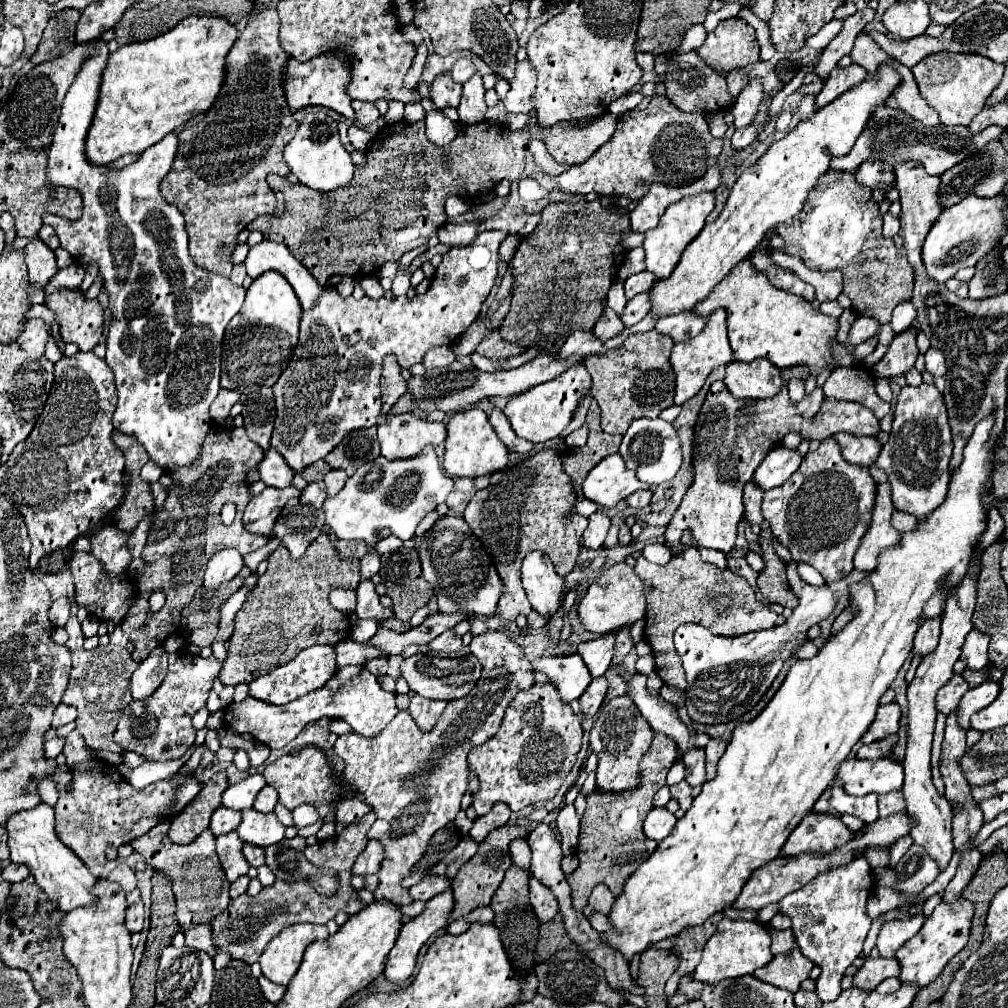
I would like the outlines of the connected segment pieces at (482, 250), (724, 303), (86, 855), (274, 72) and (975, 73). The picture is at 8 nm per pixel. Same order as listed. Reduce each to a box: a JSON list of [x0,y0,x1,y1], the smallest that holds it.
[[272,230,508,472],[694,258,838,376],[54,730,202,878],[160,10,296,276],[912,52,1004,126]]

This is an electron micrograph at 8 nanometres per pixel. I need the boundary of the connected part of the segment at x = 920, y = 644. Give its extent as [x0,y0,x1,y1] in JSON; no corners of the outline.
[914,616,940,656]

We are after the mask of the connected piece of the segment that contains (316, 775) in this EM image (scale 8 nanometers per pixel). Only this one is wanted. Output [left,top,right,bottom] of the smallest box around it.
[264,746,342,810]

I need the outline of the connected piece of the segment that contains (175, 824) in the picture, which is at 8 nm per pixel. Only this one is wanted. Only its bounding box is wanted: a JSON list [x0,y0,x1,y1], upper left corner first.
[170,772,228,844]

